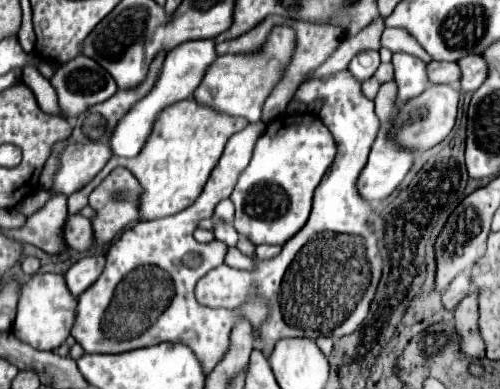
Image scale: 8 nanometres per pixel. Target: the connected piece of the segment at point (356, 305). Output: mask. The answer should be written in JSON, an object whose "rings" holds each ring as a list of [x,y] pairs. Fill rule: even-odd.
{"rings":[[[347,70],[303,82],[293,100],[304,103],[322,100],[319,116],[337,144],[337,156],[315,190],[307,224],[283,246],[279,256],[271,260],[255,258],[255,268],[251,272],[223,264],[205,274],[195,290],[197,300],[213,308],[235,308],[255,292],[265,296],[271,308],[269,318],[261,328],[265,356],[269,356],[279,338],[307,336],[315,340],[319,336],[339,338],[351,334],[367,318],[381,278],[377,240],[367,226],[373,208],[355,188],[357,176],[367,162],[379,130],[373,100],[363,96],[361,82]]]}

